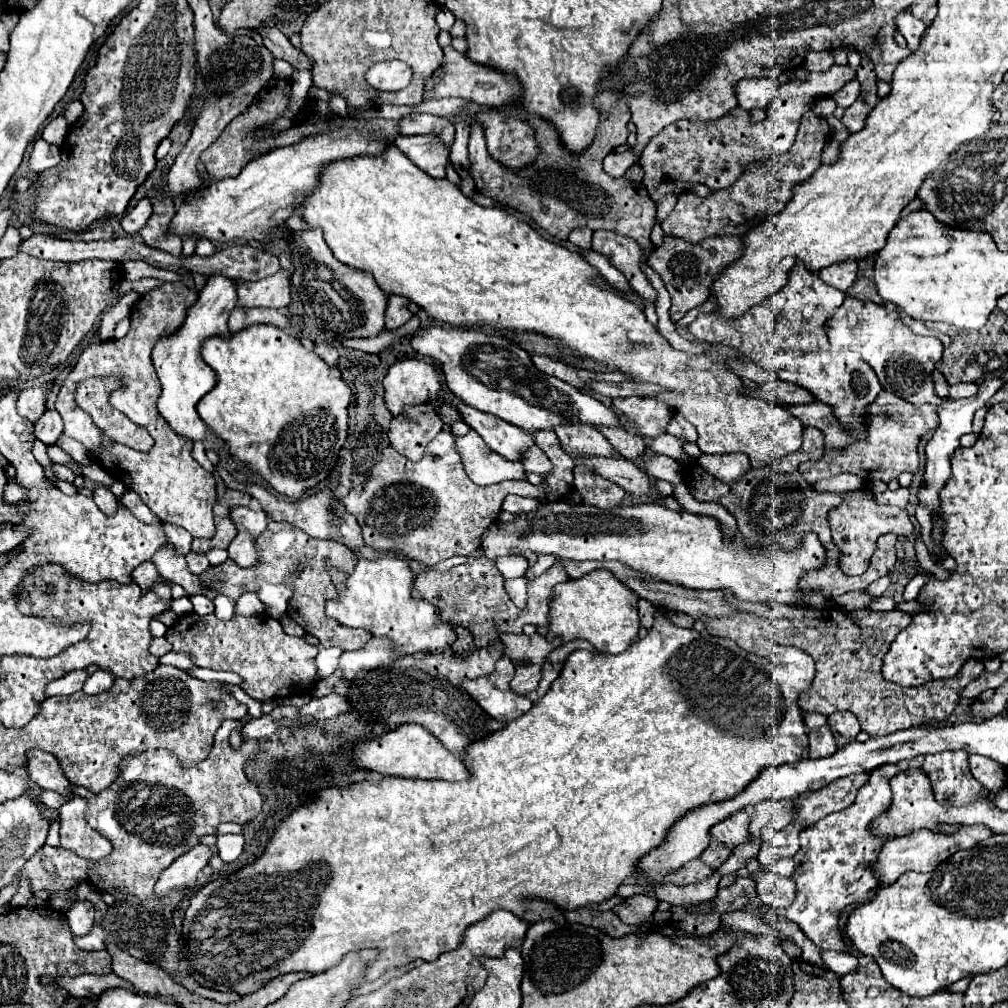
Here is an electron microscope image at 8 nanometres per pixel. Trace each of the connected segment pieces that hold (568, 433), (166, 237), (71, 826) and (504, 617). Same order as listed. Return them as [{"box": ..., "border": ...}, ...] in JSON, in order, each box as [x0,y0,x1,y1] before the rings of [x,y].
[{"box":[554,424,616,456],"border":[[[560,424],[554,428],[554,432],[568,454],[580,452],[594,456],[616,456],[616,450],[610,446],[610,442],[588,424]]]},{"box":[140,198,182,256],"border":[[[150,198],[150,200],[154,206],[154,212],[152,212],[150,220],[146,222],[146,226],[140,230],[142,240],[148,246],[160,248],[174,256],[182,256],[182,238],[176,236],[174,232],[170,232],[170,222],[176,214],[174,202],[168,198]]]},{"box":[60,798,110,860],"border":[[[72,798],[70,802],[62,804],[60,808],[60,842],[62,848],[72,850],[74,854],[100,860],[110,854],[110,842],[86,824],[86,798]]]},{"box":[414,558,569,646],"border":[[[468,558],[468,562],[454,566],[446,572],[440,570],[426,570],[418,574],[418,580],[414,584],[414,596],[416,598],[426,598],[438,610],[442,612],[442,618],[448,620],[450,624],[460,624],[466,626],[472,636],[476,646],[486,646],[492,640],[498,640],[500,632],[514,632],[520,634],[524,624],[535,626],[546,626],[550,618],[550,600],[552,600],[552,590],[558,582],[566,582],[569,579],[562,564],[554,564],[548,568],[542,576],[534,578],[534,582],[528,582],[528,602],[526,608],[514,606],[514,602],[508,598],[504,590],[504,578],[500,570],[496,568],[494,560],[486,558]]]}]

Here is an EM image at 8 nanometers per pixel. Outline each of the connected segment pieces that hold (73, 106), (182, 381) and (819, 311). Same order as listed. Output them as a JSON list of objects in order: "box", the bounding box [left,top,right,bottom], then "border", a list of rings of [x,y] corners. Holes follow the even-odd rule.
[{"box":[64,100,83,125],"border":[[[79,100],[71,102],[68,108],[64,112],[64,116],[69,125],[73,124],[80,118],[83,114],[83,105]]]},{"box":[152,274,236,442],"border":[[[214,274],[208,278],[206,286],[198,294],[198,302],[188,310],[188,318],[184,326],[174,332],[172,336],[160,340],[152,350],[152,362],[156,368],[156,374],[162,382],[162,394],[158,398],[158,412],[168,420],[168,424],[174,428],[174,432],[182,438],[188,438],[192,442],[206,442],[208,440],[208,426],[202,422],[202,418],[196,412],[196,404],[204,394],[208,394],[216,384],[216,374],[200,356],[200,344],[202,340],[210,336],[228,336],[228,316],[232,308],[236,306],[236,284],[234,280]]]},{"box":[688,261,882,436],"border":[[[798,261],[790,273],[788,283],[772,294],[770,300],[762,300],[744,316],[734,320],[722,318],[716,312],[698,314],[688,330],[696,340],[728,344],[760,364],[764,370],[774,372],[776,378],[810,390],[820,402],[834,406],[834,414],[842,426],[854,428],[862,436],[866,406],[878,396],[882,386],[868,364],[843,366],[845,364],[842,364],[842,360],[849,362],[853,350],[850,350],[848,342],[836,330],[826,328],[824,324],[830,314],[844,302],[844,298],[844,292],[822,284],[815,273],[808,270],[802,261]],[[708,314],[712,314],[710,326]]]}]

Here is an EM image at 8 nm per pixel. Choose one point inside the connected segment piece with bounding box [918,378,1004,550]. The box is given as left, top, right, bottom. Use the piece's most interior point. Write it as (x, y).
(955, 418)

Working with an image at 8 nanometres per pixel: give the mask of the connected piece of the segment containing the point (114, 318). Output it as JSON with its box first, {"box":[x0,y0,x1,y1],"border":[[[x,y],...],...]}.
{"box":[98,292,138,340],"border":[[[128,292],[124,294],[116,306],[112,306],[108,312],[104,312],[102,316],[102,322],[100,322],[100,330],[98,330],[98,336],[102,340],[110,340],[114,338],[114,328],[120,320],[124,320],[128,314],[130,314],[130,308],[132,304],[138,300],[138,294],[136,292]]]}

